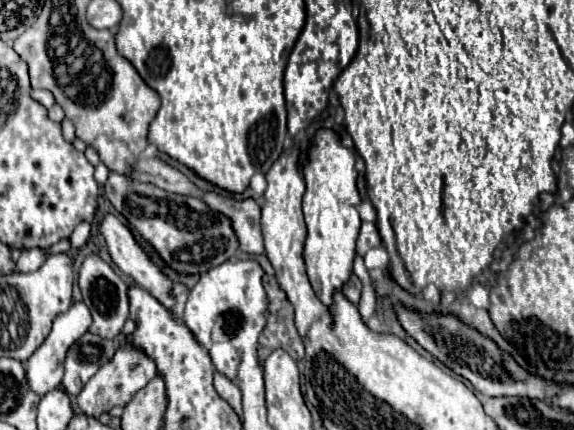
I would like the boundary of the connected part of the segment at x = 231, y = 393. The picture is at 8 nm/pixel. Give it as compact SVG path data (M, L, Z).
M214 372L214 388L238 414L242 414L242 394L238 386L234 386L234 382L230 382L224 374Z

